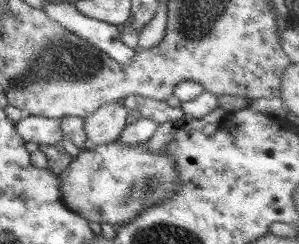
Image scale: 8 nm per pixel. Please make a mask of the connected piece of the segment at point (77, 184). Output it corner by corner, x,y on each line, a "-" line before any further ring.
114,140
82,149
56,175
58,191
65,207
87,222
128,223
145,207
165,200
177,188
175,164
165,154
165,145
156,153
146,152
143,144
123,145

